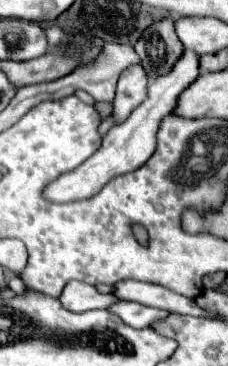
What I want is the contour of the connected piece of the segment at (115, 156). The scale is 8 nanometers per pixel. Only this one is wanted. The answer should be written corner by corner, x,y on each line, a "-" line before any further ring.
186,49
184,57
180,57
180,61
176,63
176,69
172,69
172,73
168,73
168,77
158,77
156,81
152,81
148,85
146,101
142,105
138,105
124,123
120,123
108,131
108,135
102,139
100,149
92,157
88,157
80,167
54,179
48,187
44,187
44,191
42,191
44,199
50,203
70,203
70,201
90,199
96,193
100,193
100,189
110,179
142,167
156,149
156,129
158,129
162,117
174,109
180,91
184,91
188,87
188,83
192,83
198,75
200,75
198,55

